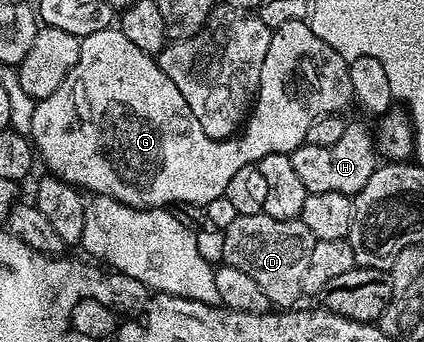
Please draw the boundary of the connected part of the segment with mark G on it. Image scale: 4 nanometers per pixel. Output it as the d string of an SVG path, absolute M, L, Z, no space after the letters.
M302 19L286 21L286 25L275 28L272 32L270 49L266 53L266 61L262 65L260 91L256 94L255 104L242 130L231 139L211 139L202 129L202 125L198 125L198 117L194 117L190 113L190 105L186 105L186 97L182 97L182 93L178 93L178 85L174 85L174 81L170 81L170 77L166 73L162 73L159 62L153 56L147 55L142 49L138 49L138 45L126 41L124 34L115 26L110 26L98 33L90 33L85 39L80 40L78 61L74 65L74 69L70 69L66 81L62 81L62 85L58 85L58 89L54 89L54 93L50 93L50 97L37 102L32 118L30 139L34 144L34 151L39 162L41 159L48 166L47 170L51 174L65 179L68 183L73 183L75 187L92 195L105 195L111 199L117 199L120 203L125 203L128 207L143 207L145 209L149 207L168 209L180 202L207 205L210 201L224 195L226 185L230 185L230 181L234 177L234 173L238 173L238 169L257 165L267 154L287 155L291 153L295 147L304 146L306 129L310 129L310 125L314 125L314 121L318 121L318 117L347 112L347 107L351 108L354 103L352 78L348 72L348 64L349 60L343 59L334 49L330 49L330 45L326 45L326 41L322 41L322 37L318 37L318 33L314 33L311 22Z

